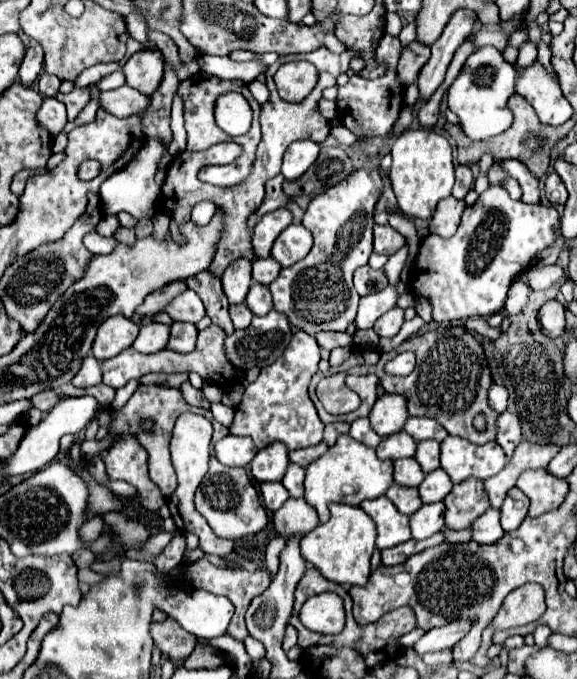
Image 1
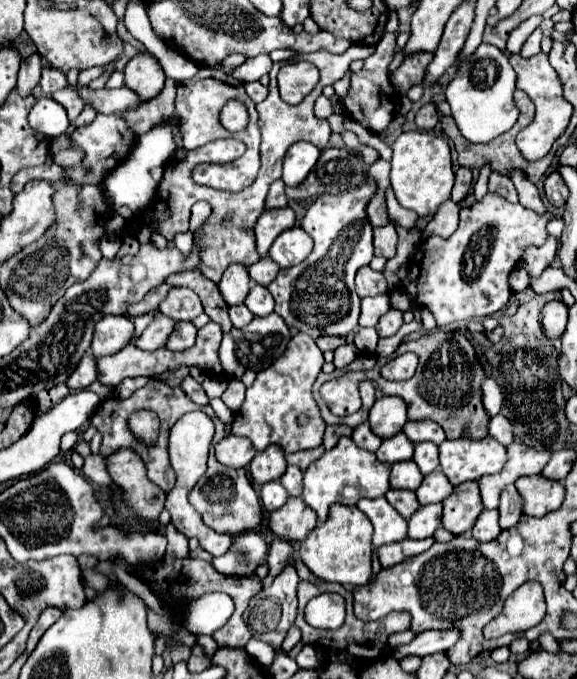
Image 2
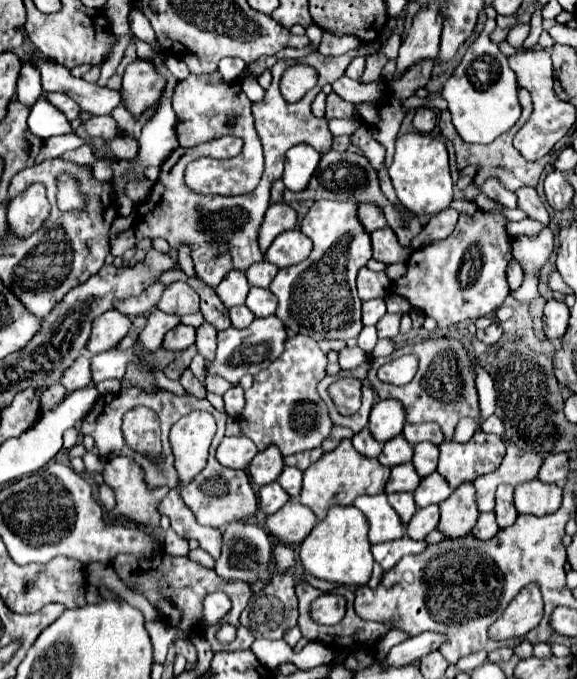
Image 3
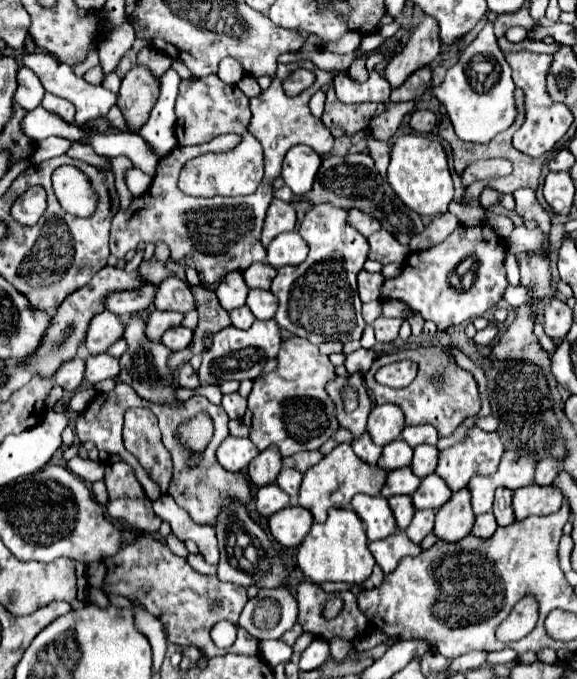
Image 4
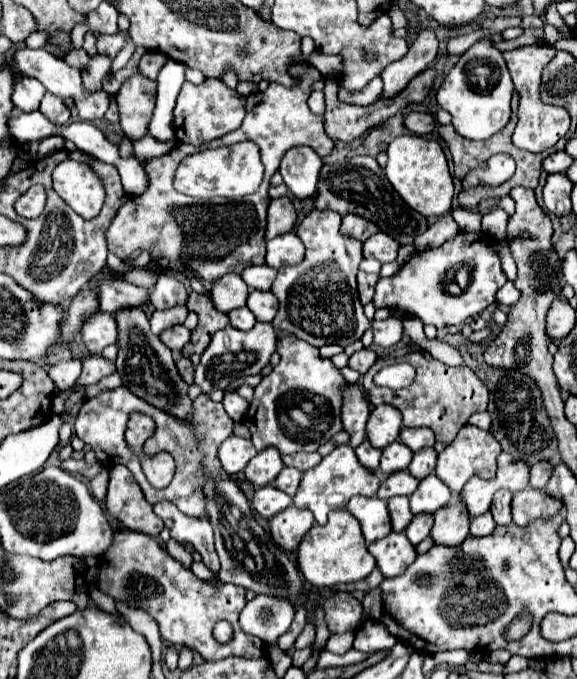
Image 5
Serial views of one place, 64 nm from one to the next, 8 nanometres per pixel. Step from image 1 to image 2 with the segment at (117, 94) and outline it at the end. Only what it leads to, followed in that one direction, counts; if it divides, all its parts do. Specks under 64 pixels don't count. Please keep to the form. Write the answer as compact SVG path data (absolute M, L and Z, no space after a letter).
M76 84L72 90L78 92L78 96L100 114L120 114L120 112L124 112L128 108L138 106L136 94L132 90L128 90L126 86L116 88L116 90L110 90L110 88L92 90L88 86Z

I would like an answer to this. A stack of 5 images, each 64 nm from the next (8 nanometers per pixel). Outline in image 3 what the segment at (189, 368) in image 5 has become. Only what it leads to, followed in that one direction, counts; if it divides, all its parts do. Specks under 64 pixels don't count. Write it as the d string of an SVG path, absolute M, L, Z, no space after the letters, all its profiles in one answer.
M186 370L186 372L180 376L180 384L182 384L184 390L186 390L188 394L192 394L192 396L198 396L198 398L204 398L204 396L206 396L206 388L202 386L202 382L200 382L190 370Z

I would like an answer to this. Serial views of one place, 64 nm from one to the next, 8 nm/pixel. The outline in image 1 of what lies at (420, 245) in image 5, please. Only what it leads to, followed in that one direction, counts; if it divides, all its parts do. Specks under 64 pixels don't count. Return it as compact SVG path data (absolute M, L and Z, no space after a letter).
M454 196L450 198L444 198L440 200L432 220L430 220L430 226L428 230L432 234L438 234L442 238L450 238L456 230L458 230L458 224L460 224L460 212L464 210L464 202L462 200L456 200Z

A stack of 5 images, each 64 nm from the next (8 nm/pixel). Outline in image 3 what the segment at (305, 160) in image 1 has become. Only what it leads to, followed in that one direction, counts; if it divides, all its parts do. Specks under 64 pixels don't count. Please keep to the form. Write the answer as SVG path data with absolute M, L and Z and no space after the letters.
M306 144L292 146L286 152L286 164L282 174L286 188L290 188L292 192L306 190L318 162L320 162L320 154L312 146L306 146Z

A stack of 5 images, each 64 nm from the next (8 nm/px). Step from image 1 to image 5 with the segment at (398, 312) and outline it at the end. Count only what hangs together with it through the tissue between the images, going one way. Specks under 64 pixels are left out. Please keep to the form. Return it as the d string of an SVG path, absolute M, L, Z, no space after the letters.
M386 318L380 322L372 322L374 330L374 344L380 348L390 348L400 342L402 338L402 322L396 318Z

